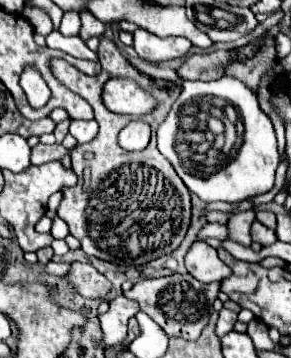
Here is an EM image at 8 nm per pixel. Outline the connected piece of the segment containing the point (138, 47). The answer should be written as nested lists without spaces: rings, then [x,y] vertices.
[[[138,28],[134,32],[132,46],[142,60],[156,62],[156,64],[172,60],[172,58],[182,58],[192,48],[190,40],[186,40],[186,38],[160,38],[142,28]]]

